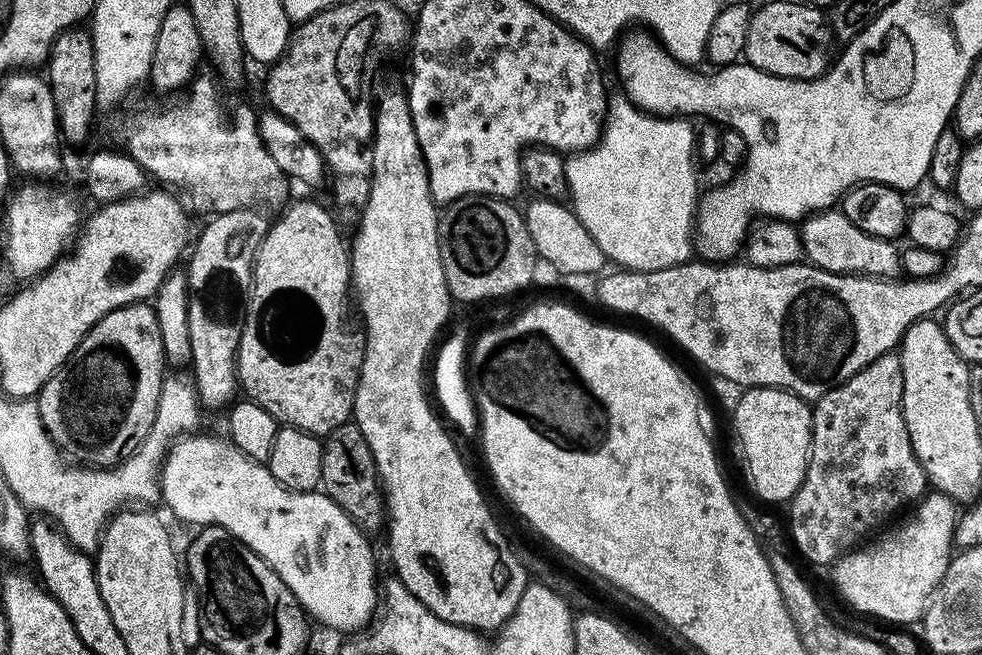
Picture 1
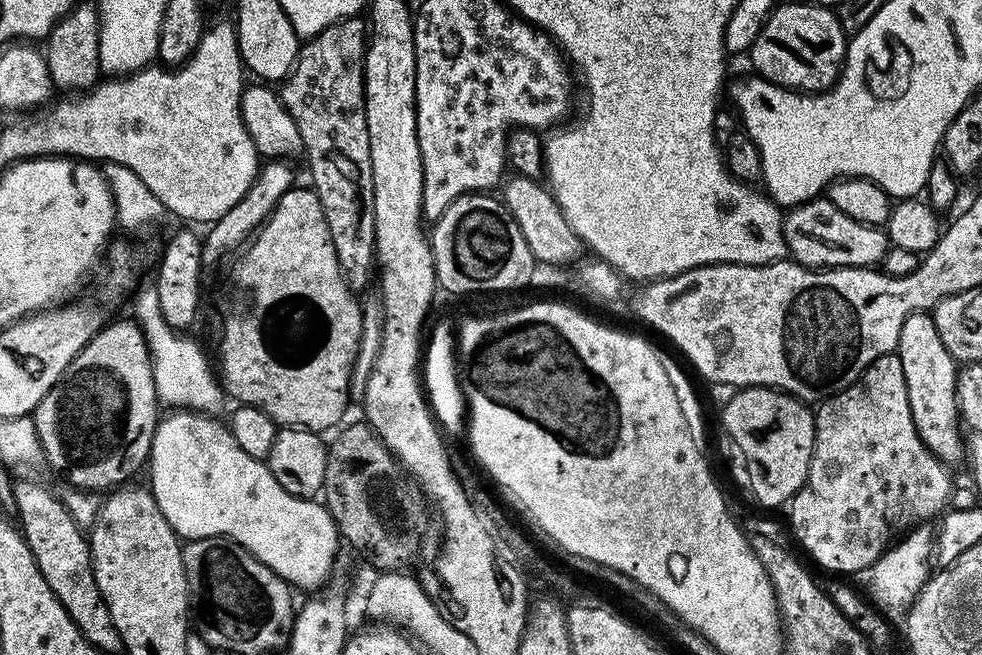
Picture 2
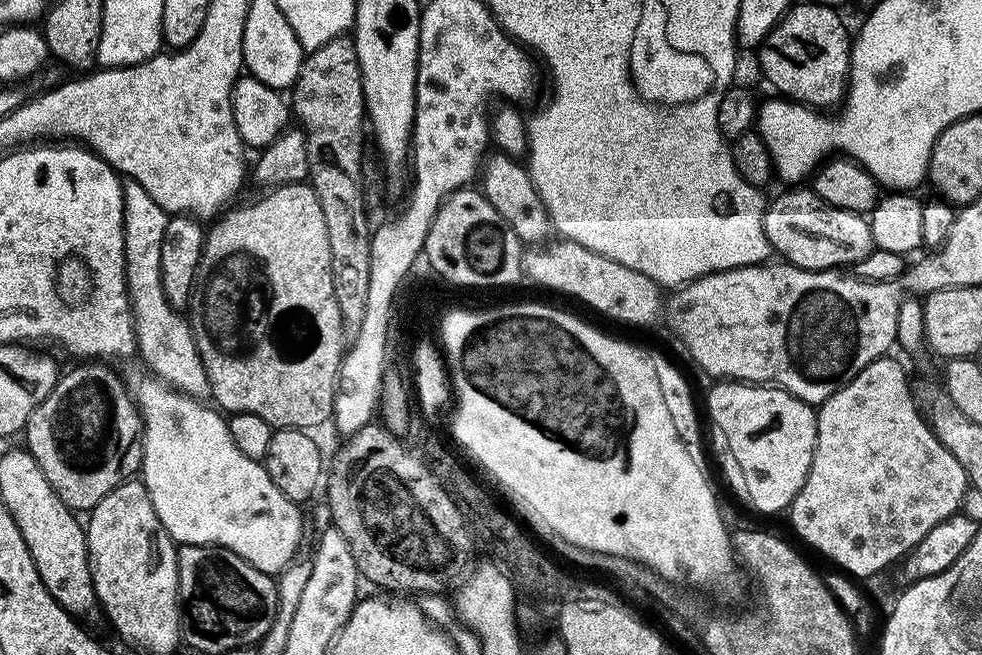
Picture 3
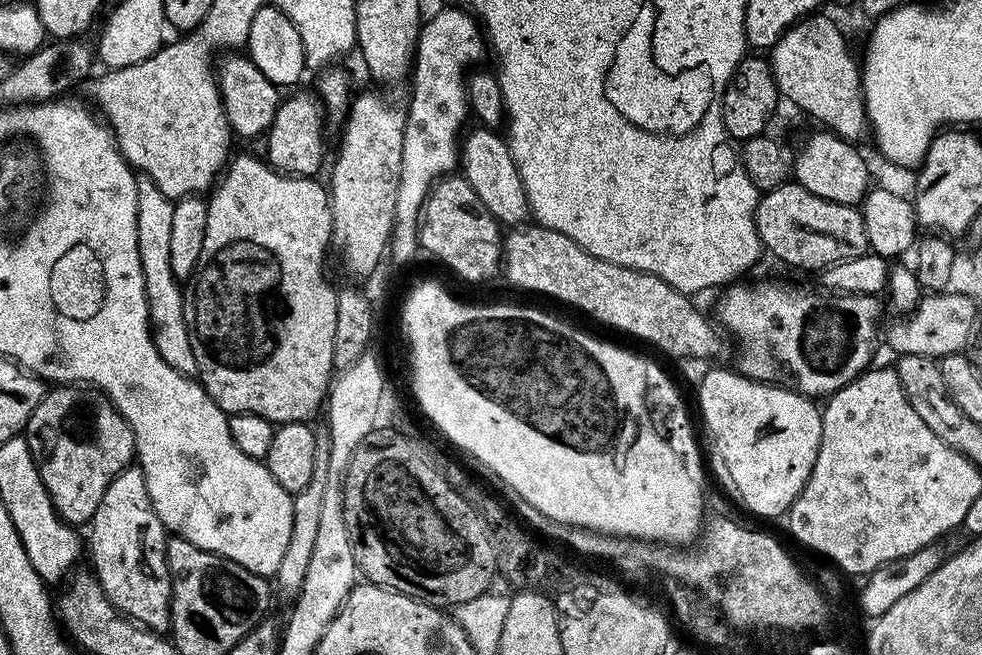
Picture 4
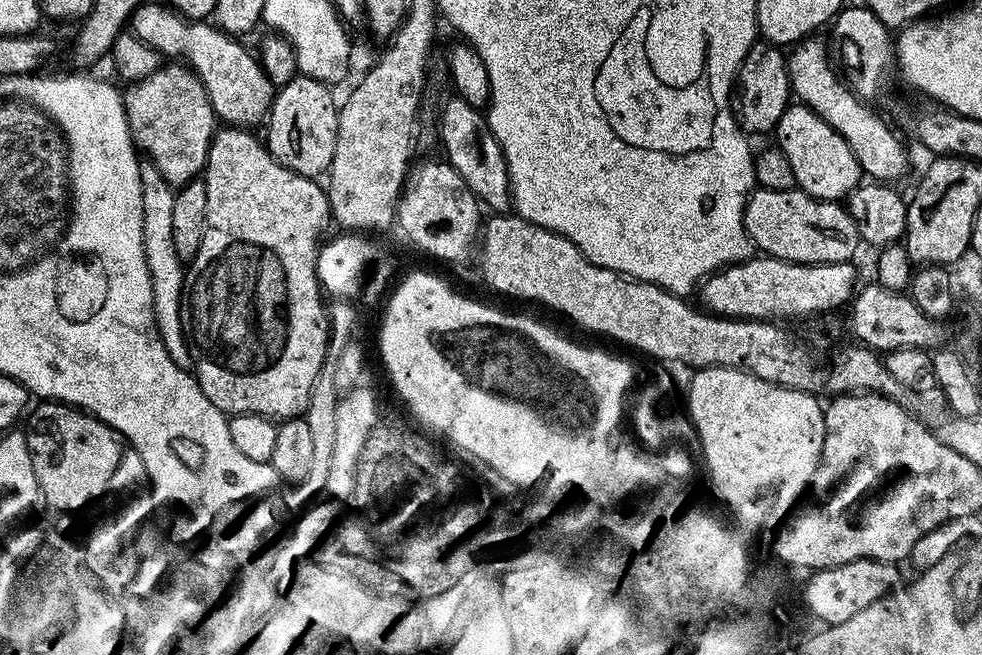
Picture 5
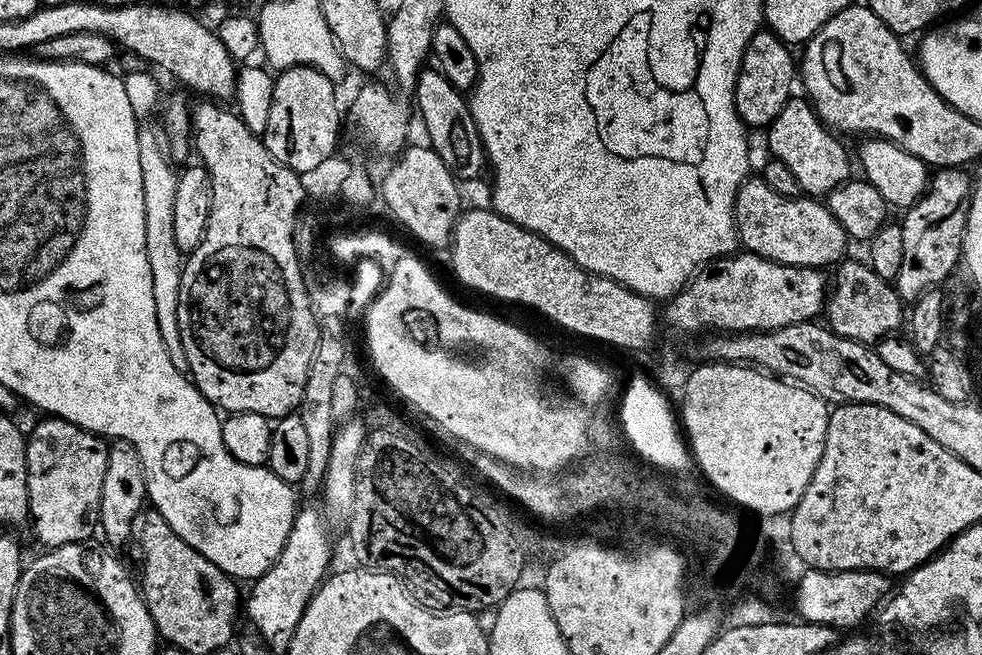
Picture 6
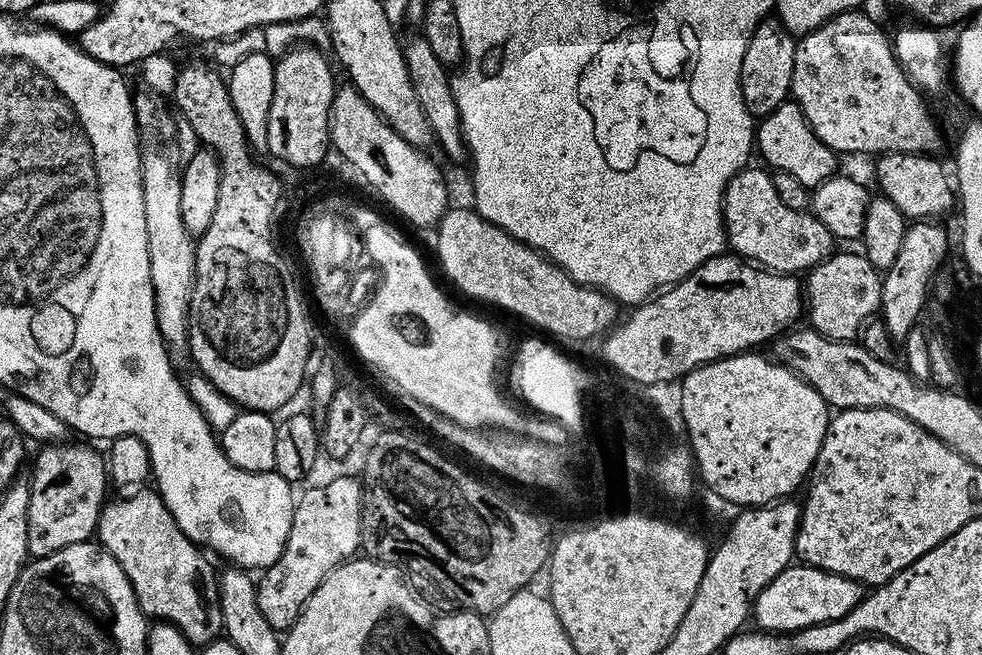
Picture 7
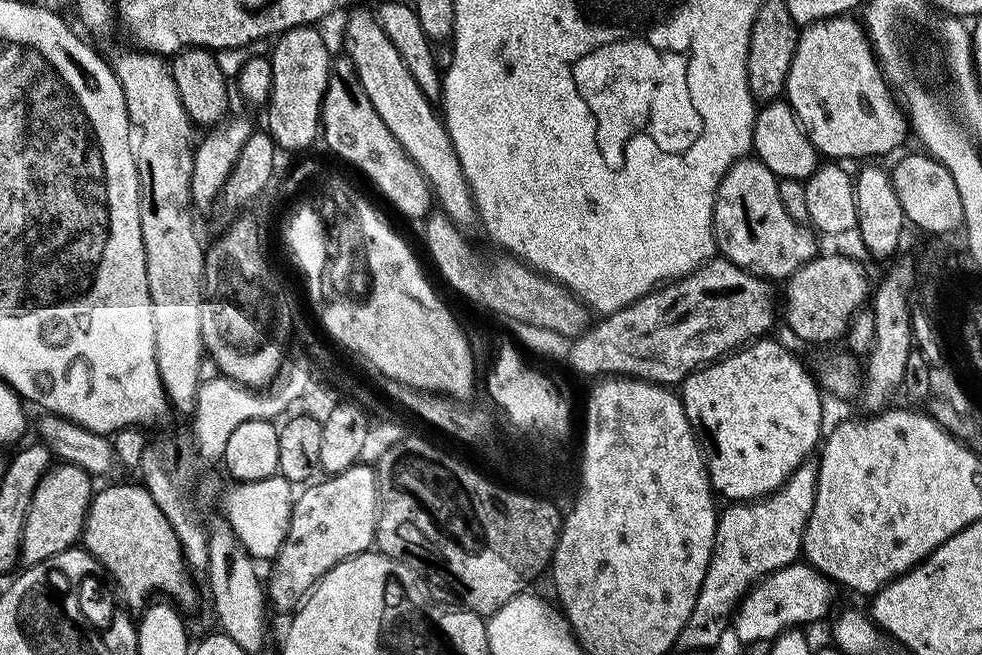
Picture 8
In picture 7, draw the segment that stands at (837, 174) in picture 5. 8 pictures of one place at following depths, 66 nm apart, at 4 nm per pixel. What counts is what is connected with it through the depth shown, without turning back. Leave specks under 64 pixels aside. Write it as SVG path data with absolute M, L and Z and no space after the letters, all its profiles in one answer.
M795 102L778 106L778 110L759 121L754 132L754 144L758 149L758 156L760 152L761 158L765 160L763 163L769 169L794 174L794 178L798 178L798 182L802 182L802 186L810 190L815 190L837 171L837 153L826 147L814 134L800 105Z

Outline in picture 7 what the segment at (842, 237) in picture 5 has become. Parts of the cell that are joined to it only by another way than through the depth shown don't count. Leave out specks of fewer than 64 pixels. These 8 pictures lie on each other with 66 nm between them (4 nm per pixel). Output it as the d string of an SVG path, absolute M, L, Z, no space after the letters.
M752 167L741 168L724 192L722 215L731 251L773 272L807 273L832 255L832 233L811 211L786 206L782 198L778 198L778 190L774 190L771 175L763 167Z

